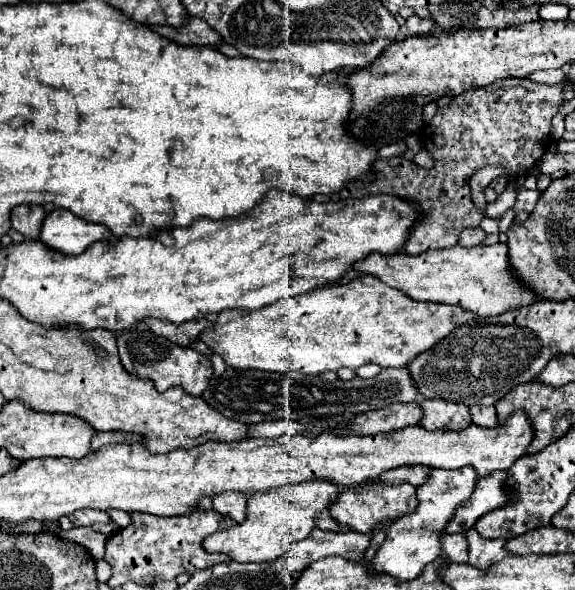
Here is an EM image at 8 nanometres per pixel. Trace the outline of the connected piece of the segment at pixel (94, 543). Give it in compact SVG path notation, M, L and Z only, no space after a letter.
M57 525L57 529L59 529L59 537L83 545L93 555L93 559L103 559L107 537L101 531L95 531L91 527L83 527L83 529L79 529L79 527L63 529L61 525Z

